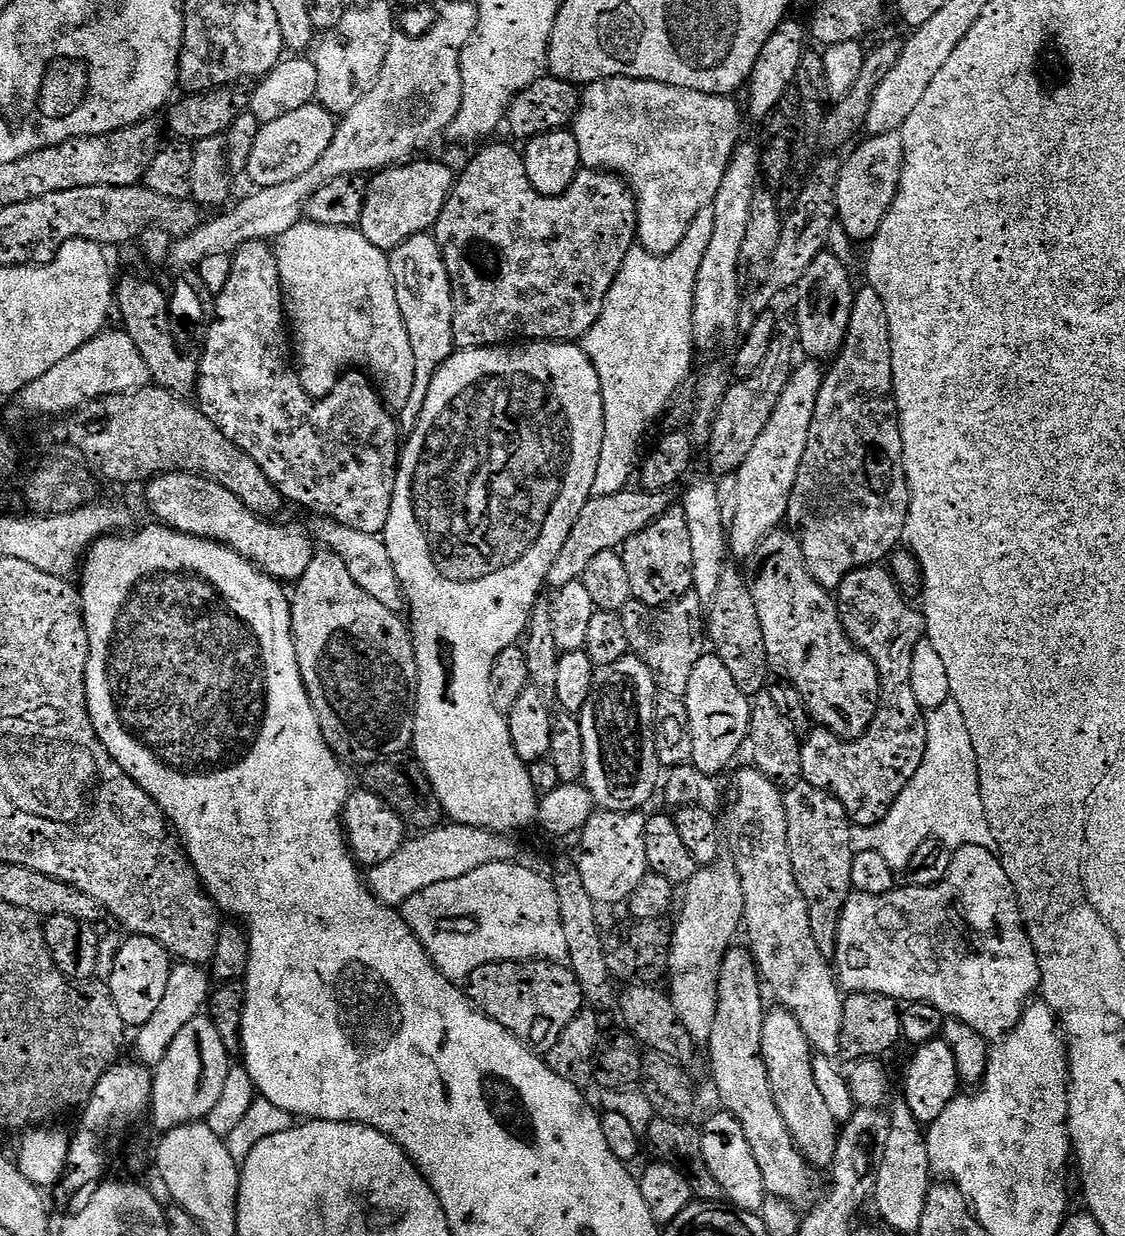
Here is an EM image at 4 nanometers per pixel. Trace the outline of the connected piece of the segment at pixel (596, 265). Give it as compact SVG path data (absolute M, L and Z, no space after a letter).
M488 144L468 164L468 228L462 229L457 234L456 244L464 255L460 268L464 271L464 296L468 299L468 305L465 308L463 305L462 315L458 320L462 330L457 331L455 338L455 343L460 348L504 346L521 338L528 342L576 342L587 337L594 322L598 322L606 298L614 286L614 278L618 278L625 258L634 247L634 196L629 185L619 175L609 174L604 170L581 170L562 195L547 196L532 184L519 147L511 148L508 144Z

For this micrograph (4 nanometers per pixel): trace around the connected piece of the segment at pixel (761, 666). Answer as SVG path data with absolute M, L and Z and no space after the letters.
M723 571L722 588L716 594L716 601L710 604L710 615L706 620L706 632L715 655L726 662L726 670L734 674L738 686L749 694L755 694L765 687L768 680L770 653L762 630L758 606L752 597L751 587L736 572Z

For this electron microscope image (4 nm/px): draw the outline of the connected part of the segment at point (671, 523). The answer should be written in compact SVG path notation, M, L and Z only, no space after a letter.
M673 507L641 532L633 532L622 545L622 555L630 574L632 591L637 597L646 595L649 588L652 592L661 592L661 597L671 598L684 595L693 587L696 559L692 553L692 534L683 507Z

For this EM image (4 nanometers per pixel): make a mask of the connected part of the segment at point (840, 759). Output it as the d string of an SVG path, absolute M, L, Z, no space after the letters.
M892 716L888 720L889 725L879 724L869 727L855 738L848 738L852 740L843 740L840 737L843 735L831 728L816 726L803 741L800 768L808 775L805 776L807 783L837 796L849 814L856 814L863 808L876 808L879 804L890 805L914 778L924 761L928 741L927 723L916 724L912 716Z

